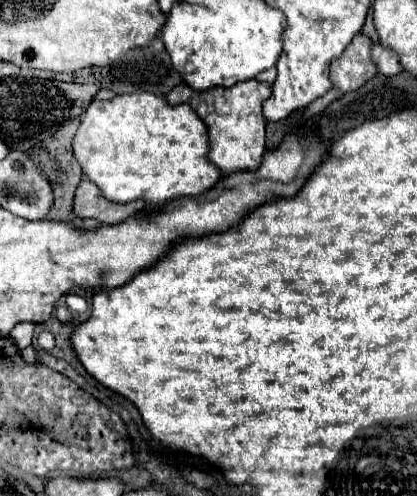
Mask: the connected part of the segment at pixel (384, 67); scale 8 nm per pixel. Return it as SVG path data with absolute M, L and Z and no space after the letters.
M375 45L373 47L373 55L371 55L375 67L377 67L377 73L379 75L397 75L401 69L399 69L399 59L395 53L383 49L381 45Z

